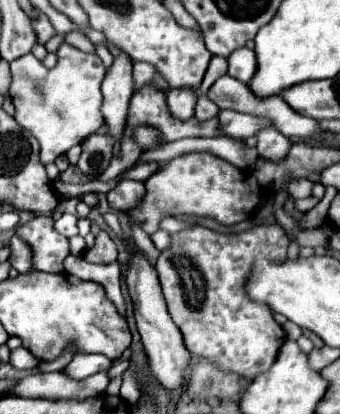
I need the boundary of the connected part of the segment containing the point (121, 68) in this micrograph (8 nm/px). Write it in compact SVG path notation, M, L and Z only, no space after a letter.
M120 51L114 57L114 63L102 81L102 95L104 95L102 113L114 139L120 139L128 117L128 101L134 93L132 67L134 67L132 59L124 51Z

